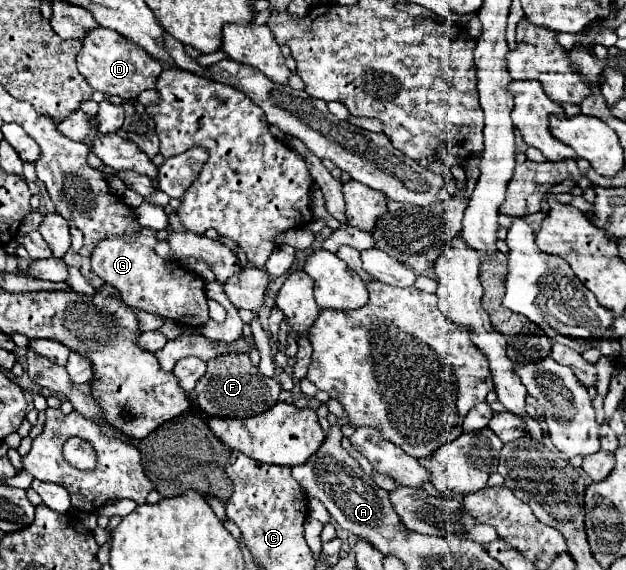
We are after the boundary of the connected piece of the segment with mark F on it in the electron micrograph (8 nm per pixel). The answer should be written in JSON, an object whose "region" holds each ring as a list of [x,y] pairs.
{"region":[[[221,354],[207,362],[207,372],[197,382],[193,396],[207,416],[217,418],[249,418],[267,412],[279,400],[279,382],[259,374],[247,354]]]}

